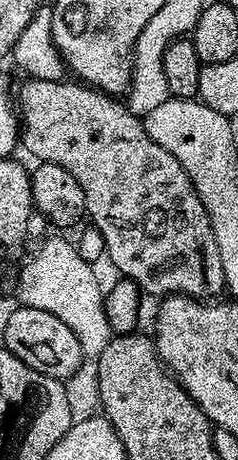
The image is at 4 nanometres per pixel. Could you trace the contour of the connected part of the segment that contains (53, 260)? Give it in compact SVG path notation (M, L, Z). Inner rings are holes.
M57 236L47 239L28 260L17 284L18 303L39 308L62 320L74 332L82 355L89 360L101 355L113 337L103 310L104 295L94 279L90 263L80 257L72 241L69 243Z

